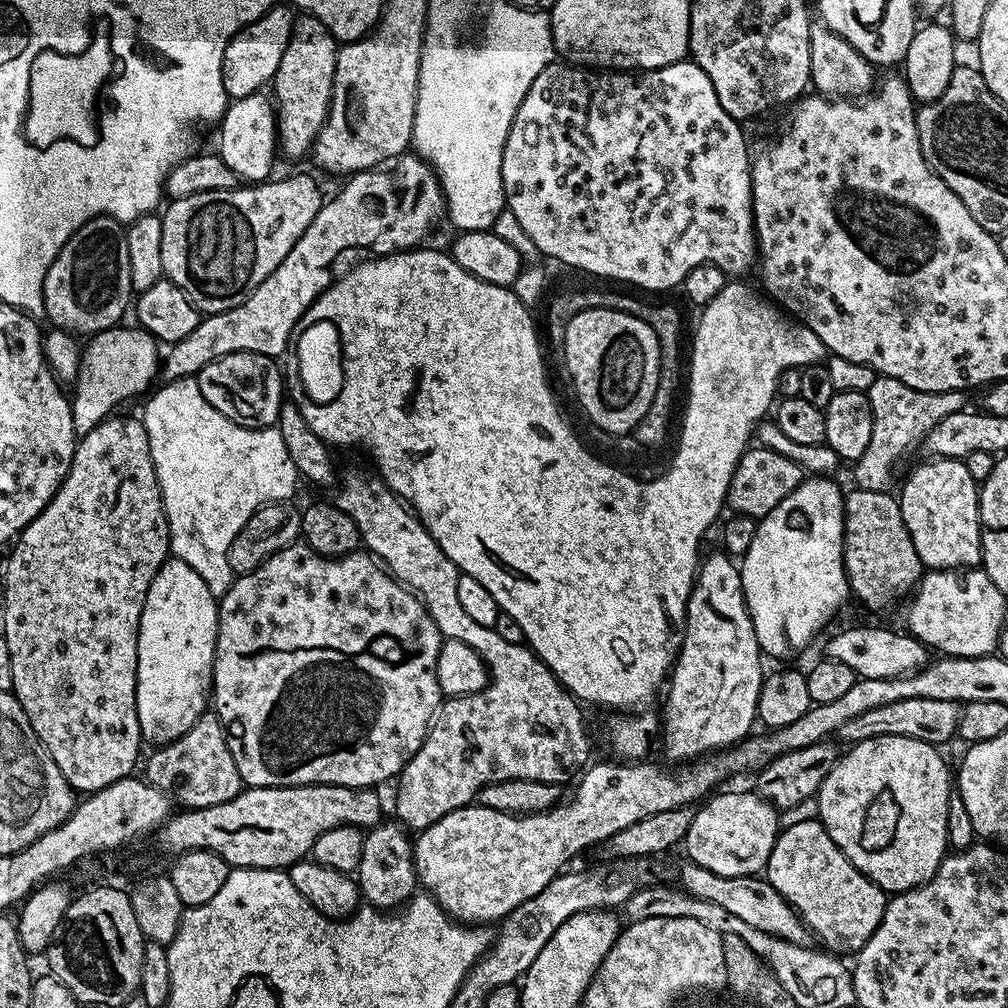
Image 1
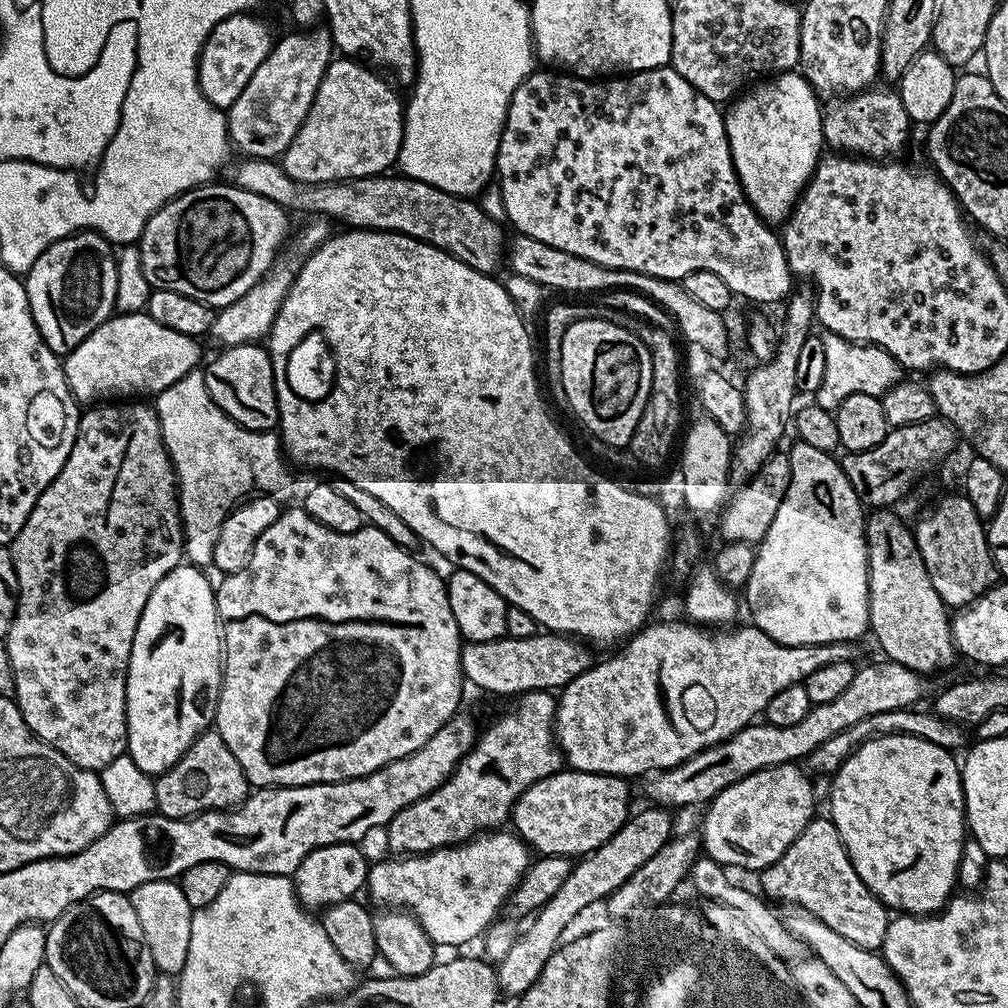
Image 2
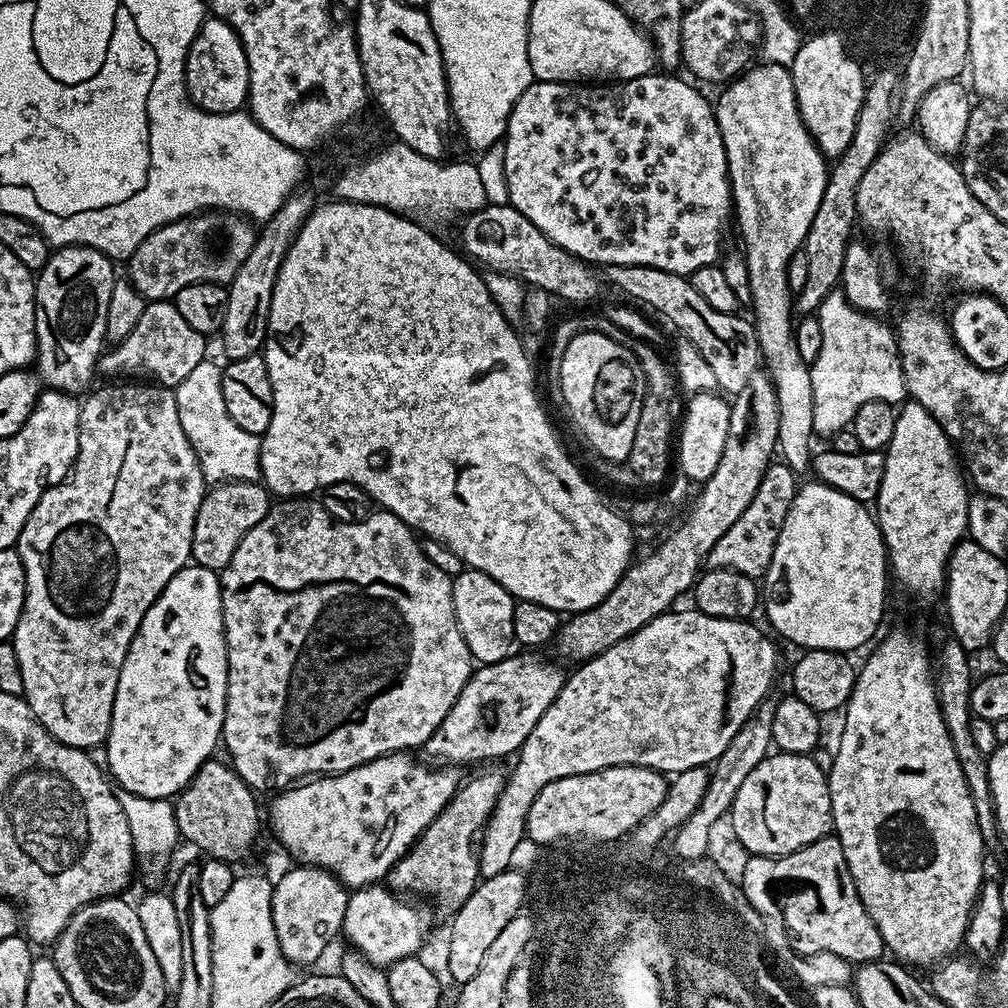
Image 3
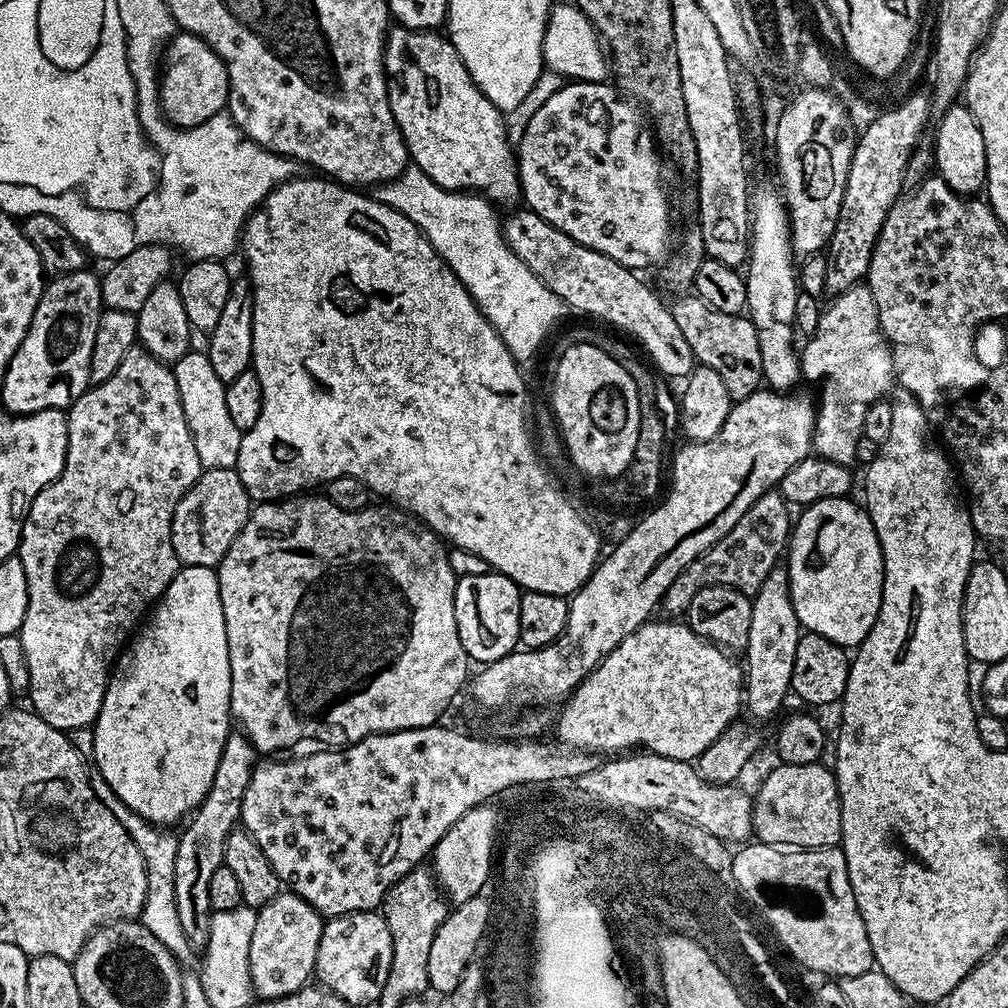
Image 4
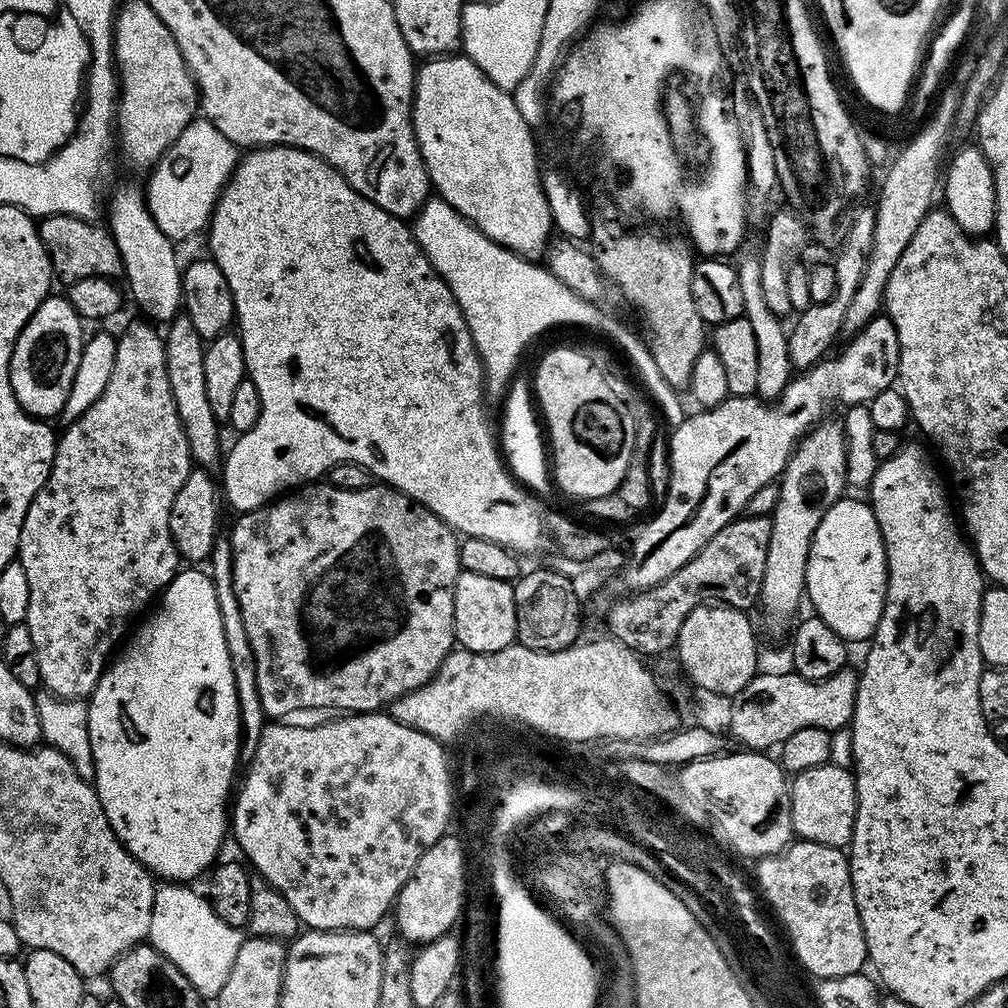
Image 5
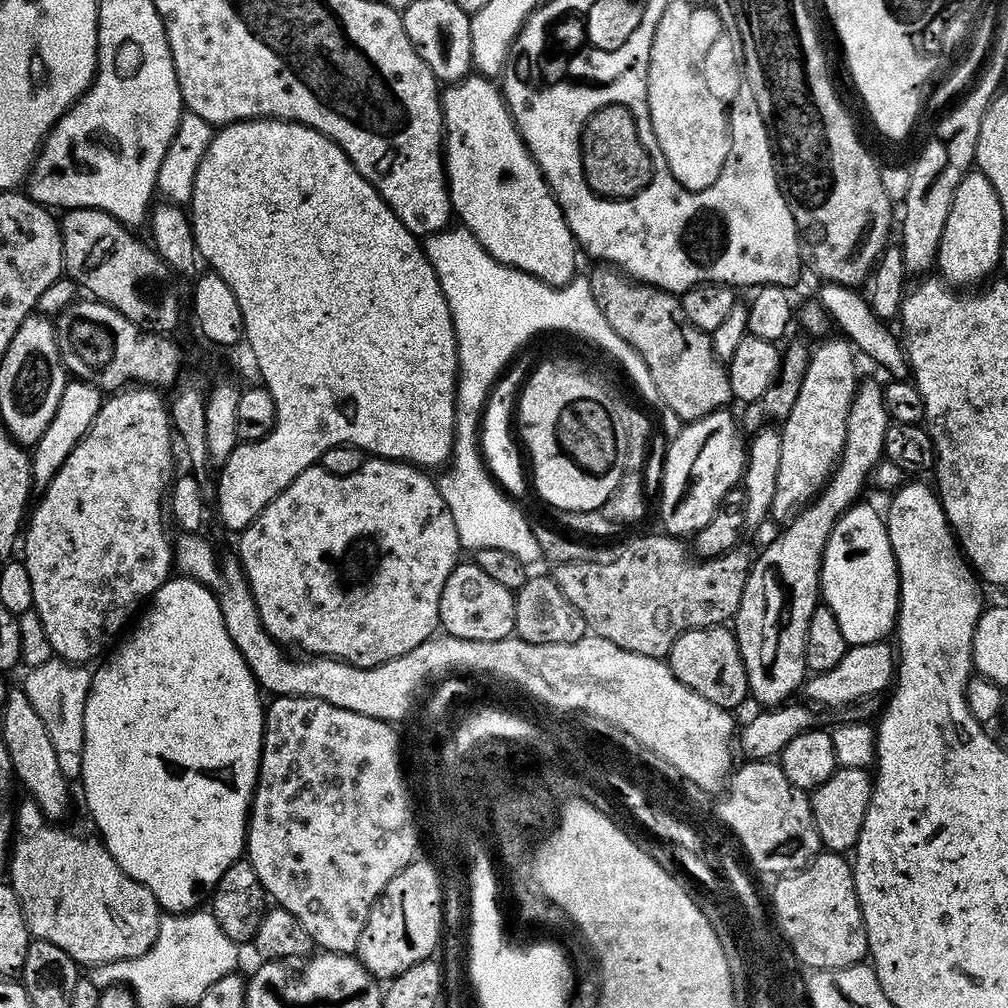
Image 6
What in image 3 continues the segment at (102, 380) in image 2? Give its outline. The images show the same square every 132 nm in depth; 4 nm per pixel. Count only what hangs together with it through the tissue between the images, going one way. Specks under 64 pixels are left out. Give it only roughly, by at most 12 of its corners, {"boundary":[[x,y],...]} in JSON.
{"boundary":[[166,300],[98,365],[175,386],[206,359],[206,337]]}

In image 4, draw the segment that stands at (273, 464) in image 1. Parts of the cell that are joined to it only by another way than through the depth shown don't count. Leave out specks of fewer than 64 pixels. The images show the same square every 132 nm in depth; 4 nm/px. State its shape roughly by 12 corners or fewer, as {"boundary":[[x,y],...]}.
{"boundary":[[207,351],[175,360],[201,469],[235,468],[242,433]]}

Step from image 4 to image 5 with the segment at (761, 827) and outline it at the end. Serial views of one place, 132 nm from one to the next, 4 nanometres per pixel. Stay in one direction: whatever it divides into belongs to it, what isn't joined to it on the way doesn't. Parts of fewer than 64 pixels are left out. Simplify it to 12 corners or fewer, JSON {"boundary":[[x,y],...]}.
{"boundary":[[829,762],[790,780],[792,830],[843,849],[856,777]]}

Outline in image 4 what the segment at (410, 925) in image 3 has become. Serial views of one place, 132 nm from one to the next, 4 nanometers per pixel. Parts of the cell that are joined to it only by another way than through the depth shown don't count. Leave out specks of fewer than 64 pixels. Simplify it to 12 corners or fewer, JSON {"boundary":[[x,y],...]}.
{"boundary":[[379,911],[334,916],[314,976],[349,1006],[386,986],[390,930]]}

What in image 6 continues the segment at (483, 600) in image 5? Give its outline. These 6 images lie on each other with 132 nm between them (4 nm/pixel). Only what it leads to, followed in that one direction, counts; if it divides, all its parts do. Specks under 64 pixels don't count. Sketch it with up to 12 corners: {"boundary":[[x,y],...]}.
{"boundary":[[461,562],[446,578],[440,628],[478,642],[514,632],[514,592]]}

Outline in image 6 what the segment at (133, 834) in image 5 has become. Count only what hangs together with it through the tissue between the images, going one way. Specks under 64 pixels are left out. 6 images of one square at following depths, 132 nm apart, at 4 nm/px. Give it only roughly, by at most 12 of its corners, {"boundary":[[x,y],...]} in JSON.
{"boundary":[[177,575],[92,672],[84,804],[165,913],[241,859],[262,689]]}

